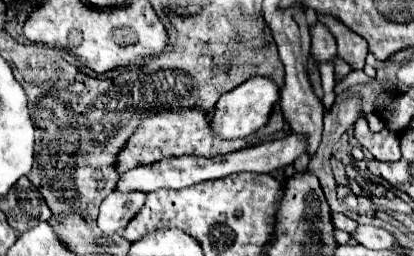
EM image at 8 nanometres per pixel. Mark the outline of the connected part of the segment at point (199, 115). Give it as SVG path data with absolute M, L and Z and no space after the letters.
M198 108L174 112L174 114L156 114L148 120L144 120L138 130L132 134L132 138L126 142L122 152L118 154L118 170L132 170L136 166L152 164L158 162L160 158L170 158L170 156L218 156L218 154L228 154L252 144L262 142L258 136L248 136L244 140L224 140L212 134L210 124L206 122L206 116Z

